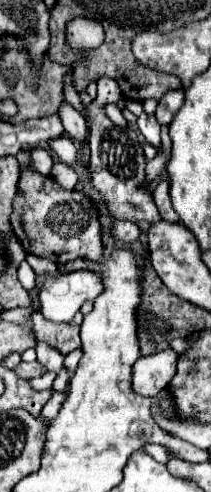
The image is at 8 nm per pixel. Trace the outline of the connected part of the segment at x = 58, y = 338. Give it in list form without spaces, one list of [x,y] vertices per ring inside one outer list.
[[[38,310],[32,312],[32,320],[38,340],[58,348],[62,354],[80,348],[80,326],[70,322],[46,322]]]

